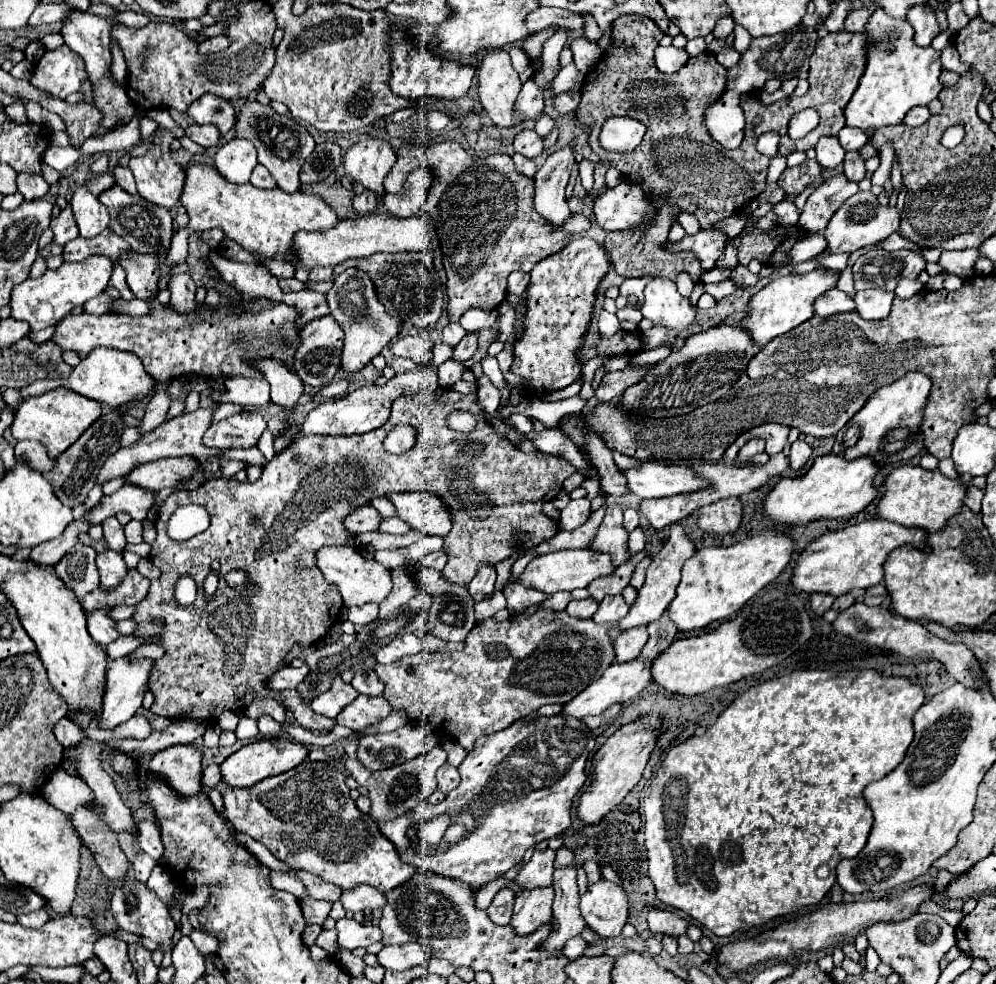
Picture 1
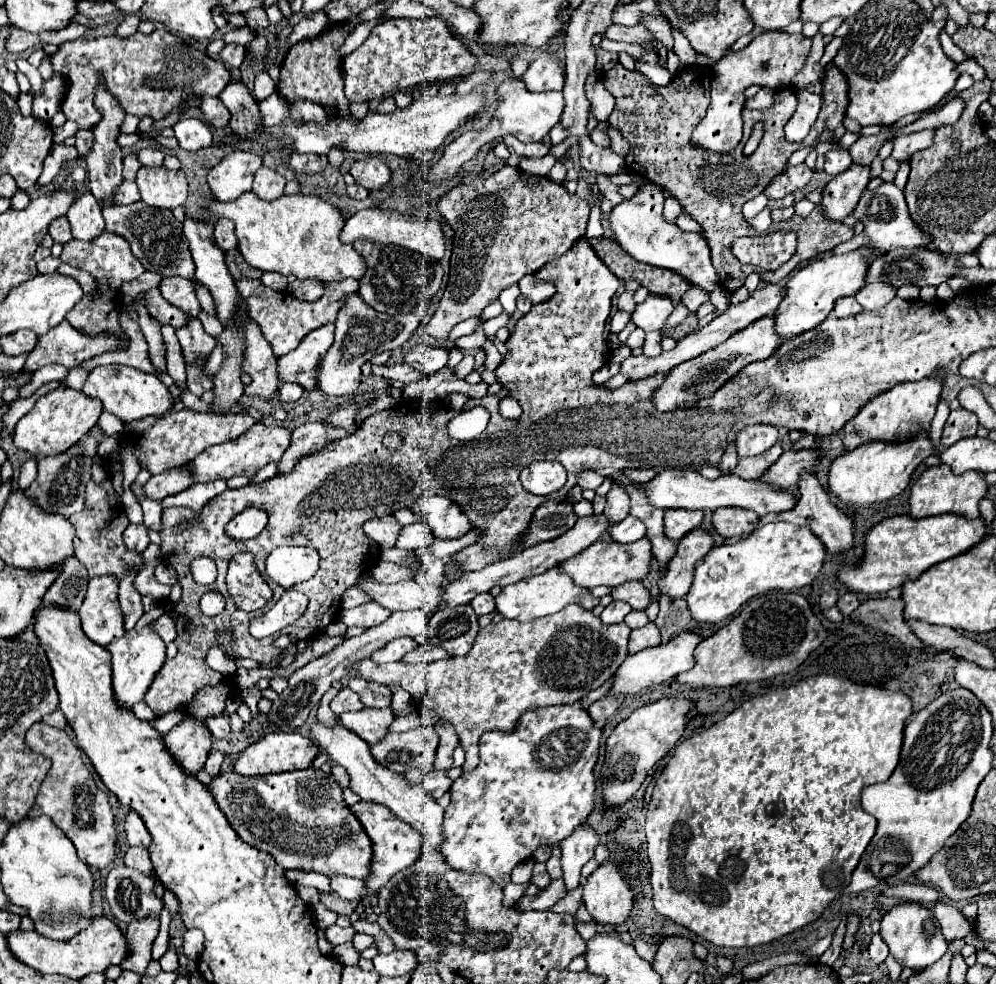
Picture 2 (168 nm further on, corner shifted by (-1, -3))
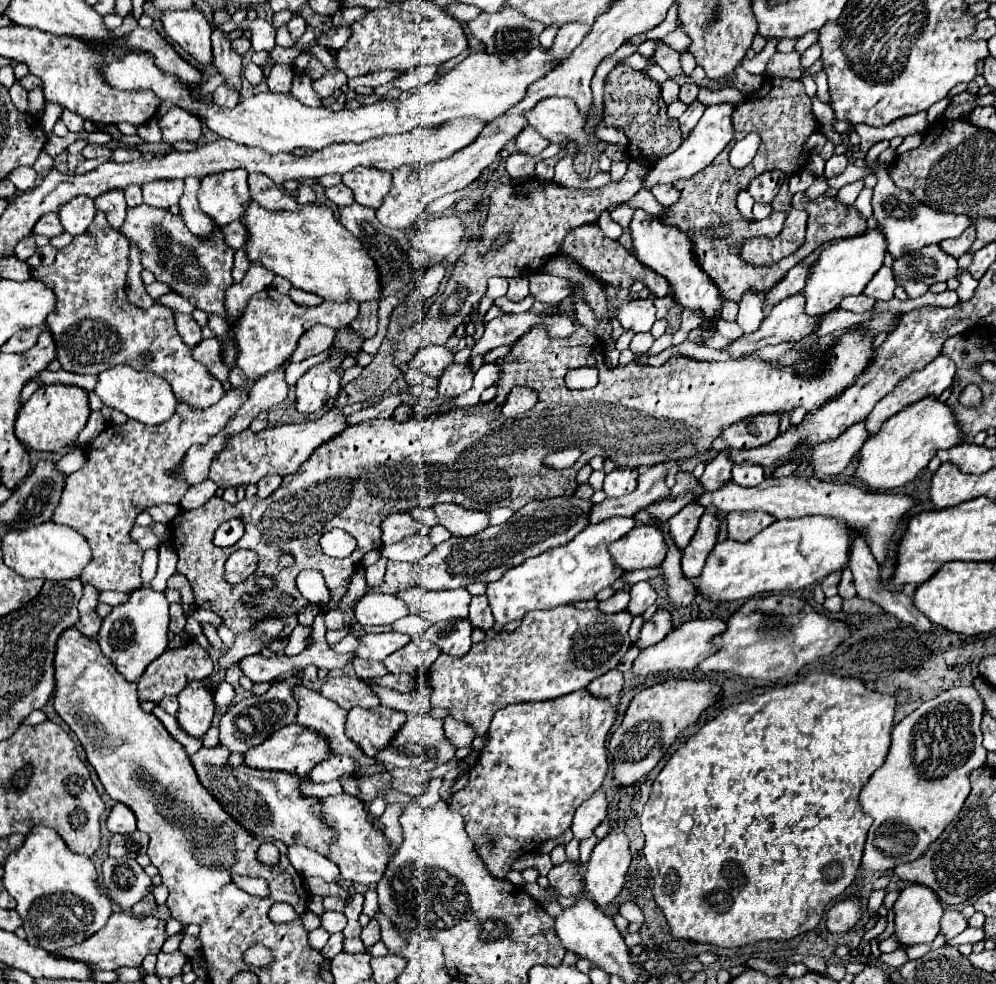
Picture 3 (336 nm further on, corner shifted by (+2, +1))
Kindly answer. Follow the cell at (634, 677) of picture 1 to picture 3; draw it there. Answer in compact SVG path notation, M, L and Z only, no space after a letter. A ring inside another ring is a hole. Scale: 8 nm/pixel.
M705 618L705 620L691 620L685 622L683 626L679 626L677 630L673 630L663 642L645 648L639 658L633 664L633 670L637 674L653 674L659 670L691 670L697 668L705 658L709 658L711 654L715 654L717 646L711 644L711 638L723 634L727 630L727 622L719 620L719 618Z

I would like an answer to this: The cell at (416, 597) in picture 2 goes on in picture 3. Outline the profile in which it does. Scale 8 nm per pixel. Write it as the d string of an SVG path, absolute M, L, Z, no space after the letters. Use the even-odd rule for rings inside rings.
M407 588L401 590L397 596L401 596L409 604L411 614L423 616L431 624L445 622L445 620L463 620L469 616L467 608L471 602L471 594L465 588L441 590L441 592Z

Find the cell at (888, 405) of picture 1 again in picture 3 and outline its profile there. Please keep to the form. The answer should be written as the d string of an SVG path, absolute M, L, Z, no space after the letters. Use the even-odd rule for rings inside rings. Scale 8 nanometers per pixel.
M943 354L935 358L935 362L931 362L929 366L911 372L909 376L899 380L899 384L891 390L891 394L887 394L883 400L875 404L875 408L865 420L867 430L875 434L893 414L897 414L905 406L931 394L941 396L941 392L951 386L953 376L955 376L955 362Z

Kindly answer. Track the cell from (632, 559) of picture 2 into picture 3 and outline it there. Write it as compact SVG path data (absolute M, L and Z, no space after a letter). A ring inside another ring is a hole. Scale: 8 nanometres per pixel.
M635 526L629 534L611 544L611 556L625 570L661 566L667 554L663 530L657 526Z

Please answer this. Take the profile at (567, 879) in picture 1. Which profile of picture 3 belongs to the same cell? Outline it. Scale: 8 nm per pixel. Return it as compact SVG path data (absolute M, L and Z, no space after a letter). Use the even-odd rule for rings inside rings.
M597 790L595 794L591 794L575 812L573 818L573 834L577 840L589 838L595 830L597 824L601 824L607 816L607 796L603 790Z

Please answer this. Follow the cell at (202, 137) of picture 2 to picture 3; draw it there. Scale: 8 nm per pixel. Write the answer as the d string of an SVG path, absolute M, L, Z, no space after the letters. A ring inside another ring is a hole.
M179 108L169 110L159 120L159 128L163 134L163 142L167 142L167 144L179 142L179 140L197 142L201 138L201 122L193 114L183 112Z

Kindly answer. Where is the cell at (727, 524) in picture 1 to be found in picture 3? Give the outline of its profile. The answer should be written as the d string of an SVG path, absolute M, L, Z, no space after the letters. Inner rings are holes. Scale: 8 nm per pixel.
M731 512L727 516L727 536L737 542L749 542L773 522L775 518L767 512Z

